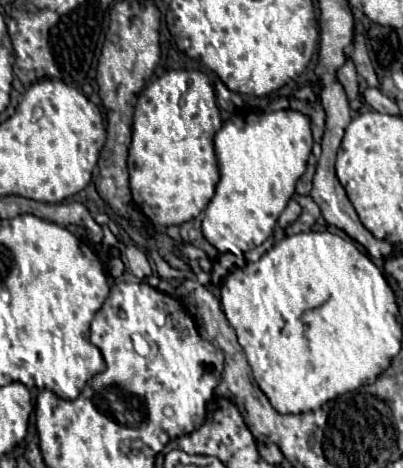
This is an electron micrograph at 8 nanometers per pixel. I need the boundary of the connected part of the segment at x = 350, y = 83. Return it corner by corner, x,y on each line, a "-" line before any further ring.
347,59
347,63
337,71
337,77
339,81
343,83
345,91
347,91
347,97
349,97
349,105
353,111
359,111
361,109
361,95
359,95
359,81
357,81
357,71
355,71
355,65
351,59

